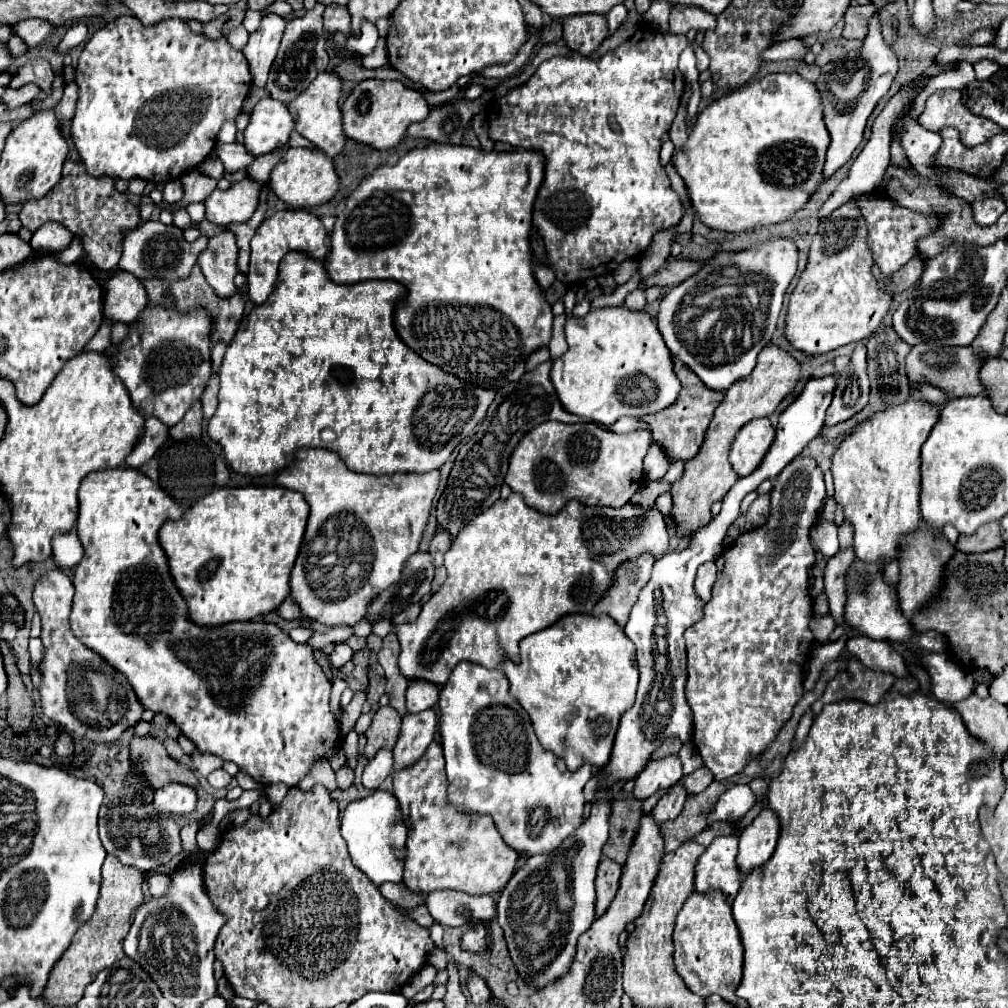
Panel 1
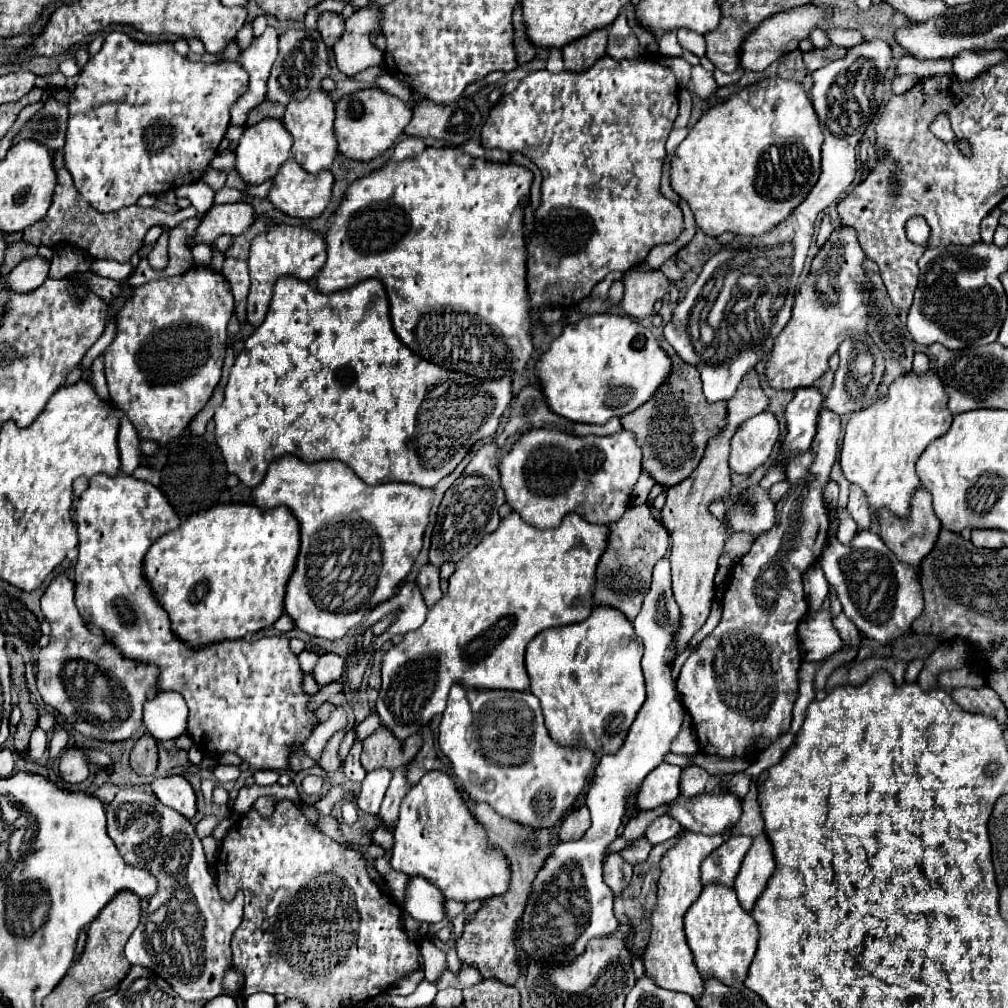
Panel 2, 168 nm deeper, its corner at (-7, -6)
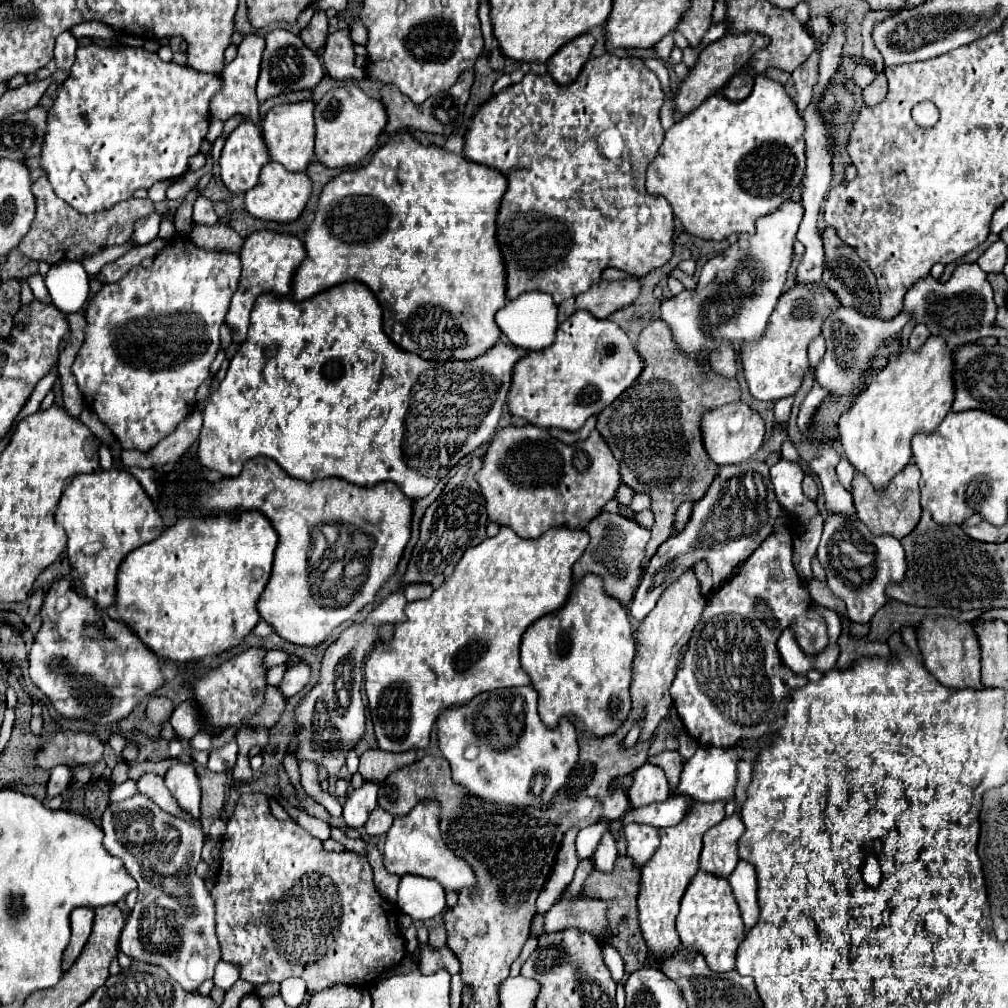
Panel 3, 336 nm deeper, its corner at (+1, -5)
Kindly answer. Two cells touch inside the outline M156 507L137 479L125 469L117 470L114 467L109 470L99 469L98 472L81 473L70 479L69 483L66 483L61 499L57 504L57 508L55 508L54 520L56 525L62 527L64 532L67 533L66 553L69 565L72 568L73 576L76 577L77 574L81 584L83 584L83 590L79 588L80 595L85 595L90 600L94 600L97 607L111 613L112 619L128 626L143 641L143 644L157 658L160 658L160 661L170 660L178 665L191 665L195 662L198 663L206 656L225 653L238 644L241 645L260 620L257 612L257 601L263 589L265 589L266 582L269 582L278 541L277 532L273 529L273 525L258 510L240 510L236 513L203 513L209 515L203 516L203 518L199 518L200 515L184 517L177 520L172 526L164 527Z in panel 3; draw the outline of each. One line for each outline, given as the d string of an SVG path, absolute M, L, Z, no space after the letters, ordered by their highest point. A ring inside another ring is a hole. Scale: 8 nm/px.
M114 467L109 470L99 469L98 472L81 473L66 483L61 499L55 508L54 520L56 525L62 527L67 533L66 553L69 565L72 568L73 576L76 577L77 574L83 584L83 590L79 588L80 595L94 600L101 610L113 612L117 571L125 556L136 548L152 542L166 530L156 507L137 479L125 469L117 470Z
M258 510L203 514L209 516L199 518L200 515L197 515L194 517L180 518L172 526L166 527L166 530L164 530L161 536L155 538L152 542L140 546L140 548L136 548L136 550L133 550L129 555L125 556L117 571L117 582L115 585L116 598L113 612L111 612L112 619L128 626L128 628L143 641L143 644L145 644L157 658L160 658L160 661L170 660L183 666L191 665L195 662L198 663L206 656L225 653L235 648L238 644L241 645L244 639L252 633L255 625L258 624L260 620L259 613L257 612L257 601L263 589L265 589L266 582L269 582L273 566L273 557L278 541L277 532L273 529L273 525L271 525L267 517L263 516Z

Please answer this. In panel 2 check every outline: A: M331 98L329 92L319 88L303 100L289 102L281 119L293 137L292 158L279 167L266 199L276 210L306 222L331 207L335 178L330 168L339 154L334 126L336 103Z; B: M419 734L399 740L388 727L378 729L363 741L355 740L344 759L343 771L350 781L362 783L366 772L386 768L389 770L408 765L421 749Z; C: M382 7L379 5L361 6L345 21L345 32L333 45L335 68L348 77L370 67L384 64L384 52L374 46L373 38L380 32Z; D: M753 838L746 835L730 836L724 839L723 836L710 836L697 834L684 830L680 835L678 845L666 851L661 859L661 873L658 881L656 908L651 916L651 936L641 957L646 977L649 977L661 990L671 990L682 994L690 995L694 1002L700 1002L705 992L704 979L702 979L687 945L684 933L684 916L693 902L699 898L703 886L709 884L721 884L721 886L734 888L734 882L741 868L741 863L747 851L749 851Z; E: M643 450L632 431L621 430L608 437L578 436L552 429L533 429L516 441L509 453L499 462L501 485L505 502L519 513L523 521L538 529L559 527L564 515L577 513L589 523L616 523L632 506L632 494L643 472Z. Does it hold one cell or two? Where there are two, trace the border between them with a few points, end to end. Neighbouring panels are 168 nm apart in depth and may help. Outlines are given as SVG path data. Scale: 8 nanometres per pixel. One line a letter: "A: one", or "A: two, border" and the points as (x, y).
A: two, border (292, 158), (308, 172), (316, 173), (323, 169), (329, 170)
B: two, border (363, 741), (359, 759), (365, 772)
C: one
D: two, border (725, 839), (700, 864), (699, 871), (702, 886)
E: one

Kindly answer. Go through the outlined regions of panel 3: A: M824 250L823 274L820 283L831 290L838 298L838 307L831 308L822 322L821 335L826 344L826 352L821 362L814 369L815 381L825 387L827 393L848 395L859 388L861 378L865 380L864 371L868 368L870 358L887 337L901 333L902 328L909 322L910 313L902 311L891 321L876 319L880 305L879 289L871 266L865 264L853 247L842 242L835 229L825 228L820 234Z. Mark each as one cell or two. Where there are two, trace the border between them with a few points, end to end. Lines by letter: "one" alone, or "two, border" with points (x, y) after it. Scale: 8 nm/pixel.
A: two, border (839, 304), (852, 306), (865, 315), (875, 318)

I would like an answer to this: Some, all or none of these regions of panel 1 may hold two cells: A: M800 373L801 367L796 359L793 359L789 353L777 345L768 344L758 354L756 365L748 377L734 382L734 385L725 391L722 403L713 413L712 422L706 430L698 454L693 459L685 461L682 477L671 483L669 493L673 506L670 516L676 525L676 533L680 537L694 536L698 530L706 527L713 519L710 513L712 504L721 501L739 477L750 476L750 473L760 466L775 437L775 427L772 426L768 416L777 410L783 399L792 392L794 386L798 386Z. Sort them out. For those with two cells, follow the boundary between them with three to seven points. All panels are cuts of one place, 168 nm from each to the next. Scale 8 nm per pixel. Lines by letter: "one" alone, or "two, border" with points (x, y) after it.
A: two, border (767, 417), (748, 420), (733, 436), (728, 459), (739, 476)

